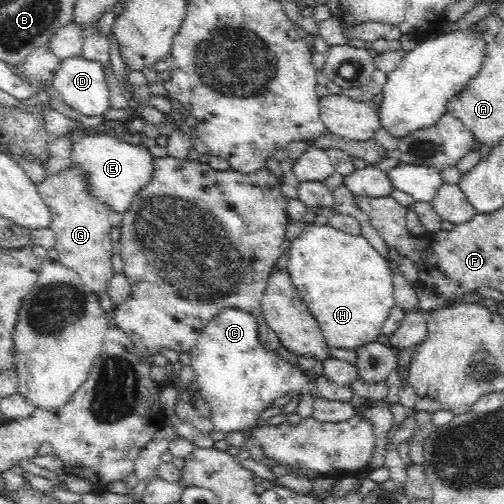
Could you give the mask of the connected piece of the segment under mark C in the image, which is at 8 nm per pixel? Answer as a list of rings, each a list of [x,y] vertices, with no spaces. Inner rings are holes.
[[[237,307],[222,309],[215,316],[214,320],[209,322],[208,326],[205,326],[205,329],[201,332],[201,336],[198,337],[197,343],[188,352],[189,356],[191,357],[191,367],[195,370],[197,376],[196,382],[199,386],[198,390],[201,391],[202,396],[206,399],[206,402],[208,402],[208,406],[210,406],[211,424],[213,425],[213,430],[222,431],[222,433],[242,432],[248,428],[256,427],[258,415],[265,410],[273,402],[273,400],[276,400],[276,398],[280,398],[281,396],[292,396],[292,398],[294,396],[300,396],[301,398],[304,396],[304,394],[310,394],[314,401],[318,399],[326,399],[329,401],[342,402],[349,402],[353,396],[353,394],[350,393],[350,389],[348,389],[348,385],[334,384],[333,382],[330,382],[324,375],[316,375],[315,380],[310,380],[310,376],[308,376],[308,371],[306,371],[306,369],[302,369],[302,367],[298,367],[298,365],[296,366],[296,364],[286,361],[286,359],[280,356],[278,351],[268,350],[259,338],[259,324],[257,318],[253,314],[246,312],[245,310],[240,310]]]

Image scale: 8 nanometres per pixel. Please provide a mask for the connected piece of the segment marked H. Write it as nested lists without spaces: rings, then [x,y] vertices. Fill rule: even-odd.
[[[312,222],[304,228],[300,236],[291,242],[286,263],[293,277],[294,286],[301,294],[308,310],[316,319],[325,343],[336,348],[353,350],[356,346],[376,342],[380,334],[386,332],[385,322],[390,311],[396,307],[392,287],[392,274],[395,264],[374,247],[364,235],[350,235],[328,224]]]

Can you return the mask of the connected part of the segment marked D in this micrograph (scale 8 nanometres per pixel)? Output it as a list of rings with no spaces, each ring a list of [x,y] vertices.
[[[82,56],[63,60],[52,84],[56,95],[84,116],[100,116],[110,108],[110,83],[97,60]]]

